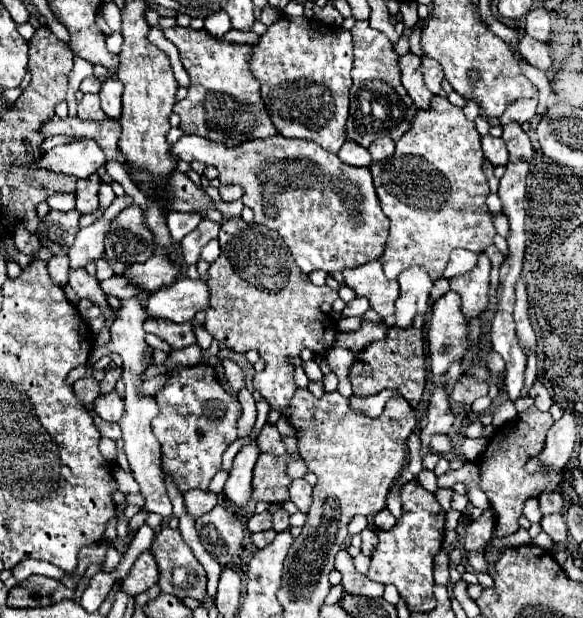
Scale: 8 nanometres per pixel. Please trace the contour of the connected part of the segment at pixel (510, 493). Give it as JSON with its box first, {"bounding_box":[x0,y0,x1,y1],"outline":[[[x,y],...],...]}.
{"bounding_box":[478,406,564,538],"outline":[[[530,406],[528,410],[520,412],[514,420],[504,424],[494,432],[494,436],[488,440],[486,450],[478,458],[478,470],[480,470],[480,488],[488,496],[488,502],[496,516],[496,528],[494,536],[502,538],[508,534],[518,532],[520,524],[518,518],[522,516],[524,502],[528,498],[538,498],[544,492],[556,492],[562,484],[564,474],[556,470],[542,470],[536,474],[526,472],[526,462],[530,458],[536,458],[544,450],[544,440],[548,428],[554,424],[554,418],[548,412],[536,410],[536,406]]]}

